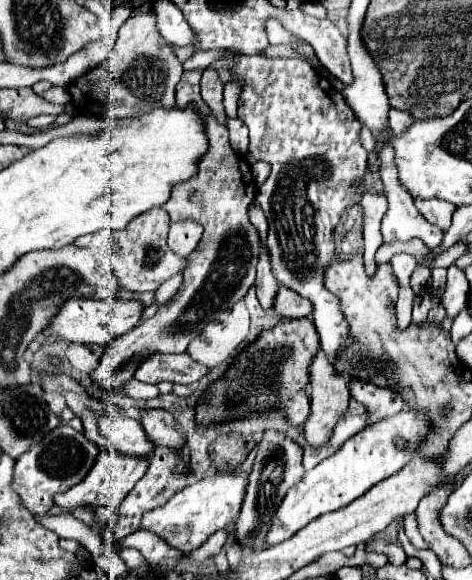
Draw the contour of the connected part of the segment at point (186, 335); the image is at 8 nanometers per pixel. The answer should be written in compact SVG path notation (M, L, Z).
M202 70L182 74L182 80L176 88L176 108L186 108L188 104L196 106L206 126L208 152L200 158L200 170L196 176L176 184L176 188L172 188L170 200L162 208L174 222L186 218L200 222L204 226L204 236L196 252L188 256L184 280L170 302L166 302L150 320L136 326L132 332L118 336L112 340L112 344L106 346L100 364L94 372L90 372L90 380L106 392L124 392L124 386L134 378L136 368L148 356L186 352L188 344L200 334L200 330L204 330L208 322L216 320L224 308L230 308L242 300L248 288L254 286L260 242L258 230L248 220L248 206L256 198L256 184L246 160L240 160L240 156L230 148L228 130L218 124L208 104L204 104L200 98L200 76Z

